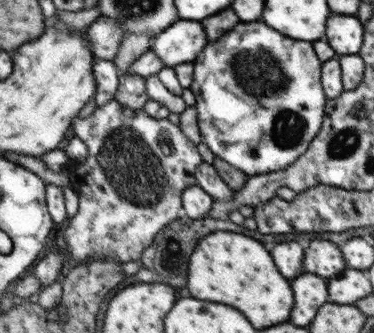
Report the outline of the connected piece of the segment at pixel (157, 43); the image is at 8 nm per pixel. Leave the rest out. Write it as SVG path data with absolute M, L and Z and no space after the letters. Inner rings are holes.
M179 20L152 40L152 51L160 56L165 67L193 63L207 46L208 38L200 21Z

